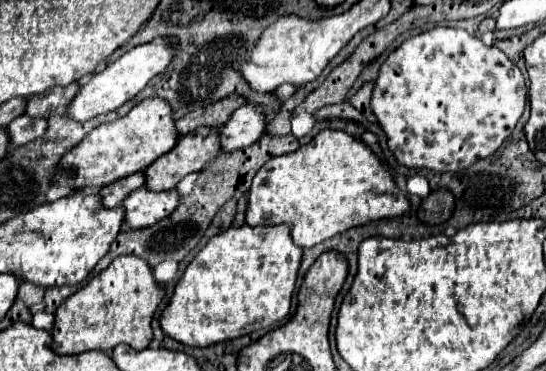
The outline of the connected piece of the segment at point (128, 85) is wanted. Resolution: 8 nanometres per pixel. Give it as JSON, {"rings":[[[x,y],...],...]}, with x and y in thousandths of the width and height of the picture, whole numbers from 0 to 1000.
{"rings":[[[282,105],[275,116],[249,121],[245,132],[227,143],[216,164],[201,170],[187,197],[172,197],[165,218],[143,240],[139,261],[128,272],[121,294],[121,315],[136,326],[161,326],[183,305],[212,299],[234,267],[249,261],[282,202],[297,197],[308,181],[308,164],[315,159],[315,148],[319,148],[319,132],[308,105]]]}

